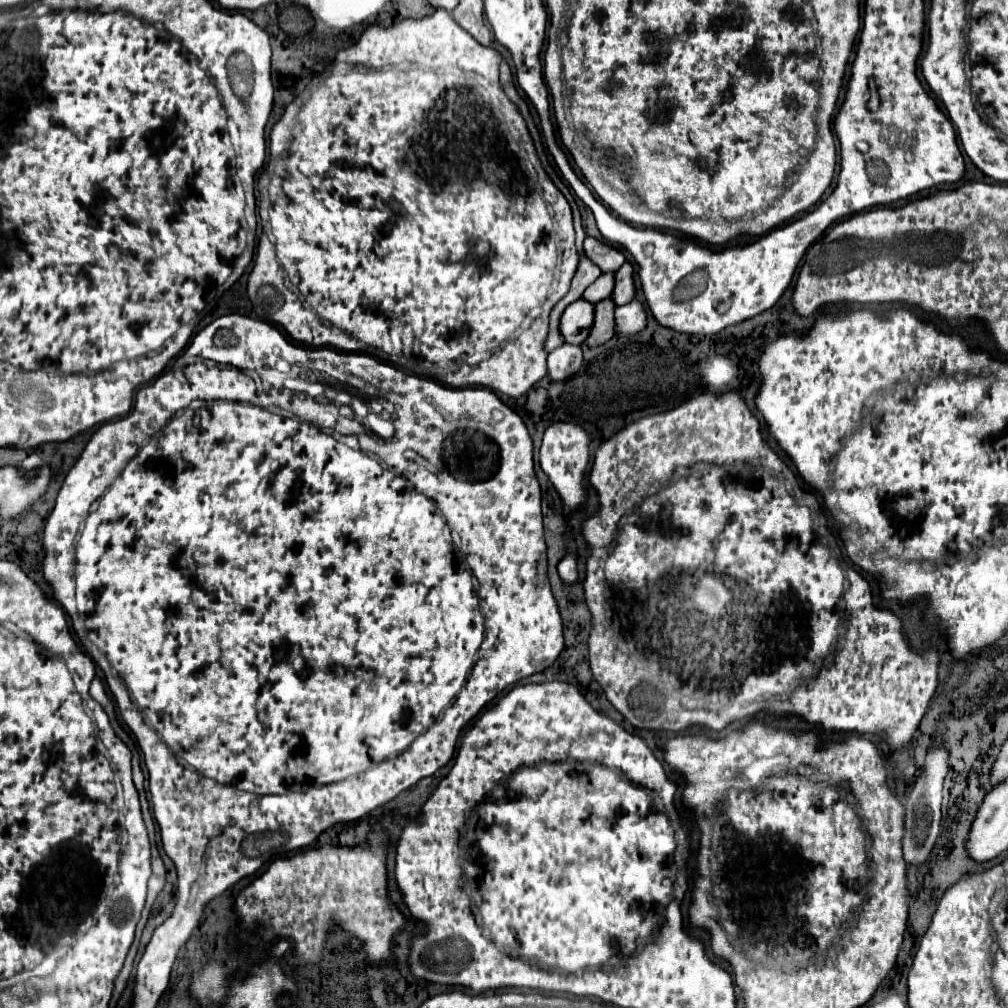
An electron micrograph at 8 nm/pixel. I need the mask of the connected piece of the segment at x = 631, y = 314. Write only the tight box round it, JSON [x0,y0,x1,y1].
[616,298,648,334]

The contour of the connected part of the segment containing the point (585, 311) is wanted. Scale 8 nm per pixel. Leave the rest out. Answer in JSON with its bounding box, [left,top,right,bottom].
[560,298,592,344]

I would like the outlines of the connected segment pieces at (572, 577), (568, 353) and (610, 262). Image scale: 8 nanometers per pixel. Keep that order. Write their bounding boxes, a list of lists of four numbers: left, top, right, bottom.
[[558,550,578,584],[548,344,582,380],[584,236,626,272]]

